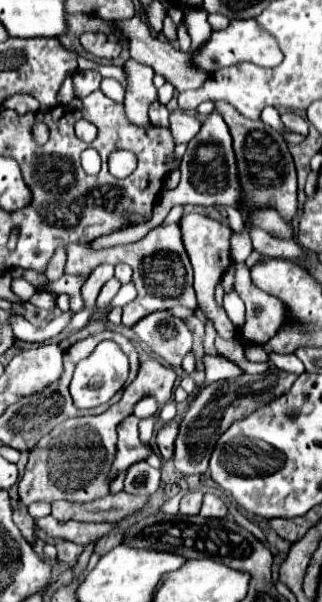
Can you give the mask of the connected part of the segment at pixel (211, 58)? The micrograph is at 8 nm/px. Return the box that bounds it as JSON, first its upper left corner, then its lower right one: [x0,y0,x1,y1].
[192,18,282,72]

